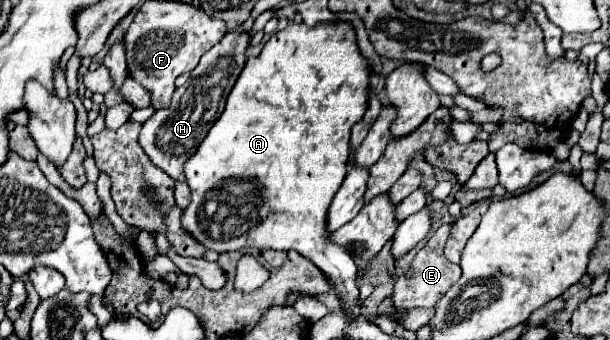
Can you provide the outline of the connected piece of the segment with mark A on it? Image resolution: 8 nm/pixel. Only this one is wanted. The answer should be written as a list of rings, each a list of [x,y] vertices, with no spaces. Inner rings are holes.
[[[341,20],[341,26],[305,26],[305,22],[301,22],[301,24],[289,24],[285,30],[281,30],[281,32],[277,32],[277,34],[273,34],[271,38],[269,38],[269,42],[263,46],[263,50],[261,50],[261,54],[259,56],[255,56],[255,58],[247,58],[247,62],[245,62],[245,68],[243,68],[243,72],[239,74],[239,78],[237,78],[237,82],[235,82],[235,86],[233,86],[233,90],[229,92],[229,96],[227,96],[227,104],[225,104],[225,110],[223,110],[223,114],[219,116],[219,120],[213,124],[213,128],[209,130],[209,134],[205,136],[205,140],[201,142],[201,146],[197,148],[197,152],[189,158],[189,162],[185,162],[185,176],[187,176],[187,184],[189,184],[189,188],[191,188],[191,204],[185,208],[185,212],[183,212],[183,228],[187,230],[187,232],[191,232],[191,236],[195,236],[201,244],[207,244],[207,248],[209,250],[215,250],[215,252],[227,252],[227,250],[241,250],[241,248],[249,248],[249,246],[255,246],[255,248],[259,248],[259,250],[267,250],[267,248],[273,248],[273,250],[297,250],[299,254],[303,254],[305,258],[309,258],[317,268],[321,268],[323,272],[325,272],[325,276],[329,276],[329,280],[333,282],[333,286],[335,286],[335,290],[339,292],[339,298],[341,298],[341,302],[343,302],[343,306],[345,306],[345,310],[349,310],[353,316],[357,316],[359,314],[359,288],[357,288],[357,284],[355,284],[355,274],[357,274],[357,266],[353,266],[353,258],[349,256],[349,254],[345,254],[345,250],[341,248],[341,246],[331,246],[331,232],[327,230],[327,210],[329,210],[329,206],[331,206],[331,200],[333,200],[333,196],[335,196],[335,192],[339,190],[339,186],[341,186],[341,182],[343,182],[343,178],[345,178],[345,174],[347,174],[347,160],[349,160],[349,136],[351,136],[351,128],[353,128],[353,124],[357,124],[359,122],[359,118],[365,114],[365,110],[367,110],[367,106],[369,106],[369,94],[371,94],[371,78],[373,78],[373,70],[371,70],[371,62],[361,54],[361,50],[359,50],[359,46],[357,46],[357,32],[355,32],[355,26],[351,24],[351,22],[347,22],[347,20]],[[233,176],[239,176],[239,178],[257,178],[261,184],[263,184],[263,204],[261,204],[261,194],[259,196],[255,196],[255,198],[227,198],[227,190],[223,190],[225,186],[221,186],[221,182],[223,180],[227,180],[227,178],[233,178]],[[221,186],[221,190],[217,190],[217,194],[209,194],[209,206],[217,206],[217,222],[221,222],[221,230],[225,230],[223,234],[211,234],[209,232],[209,228],[201,222],[201,216],[199,216],[199,210],[201,210],[201,204],[203,204],[203,200],[205,200],[205,194],[211,190],[211,188],[219,188]]]

